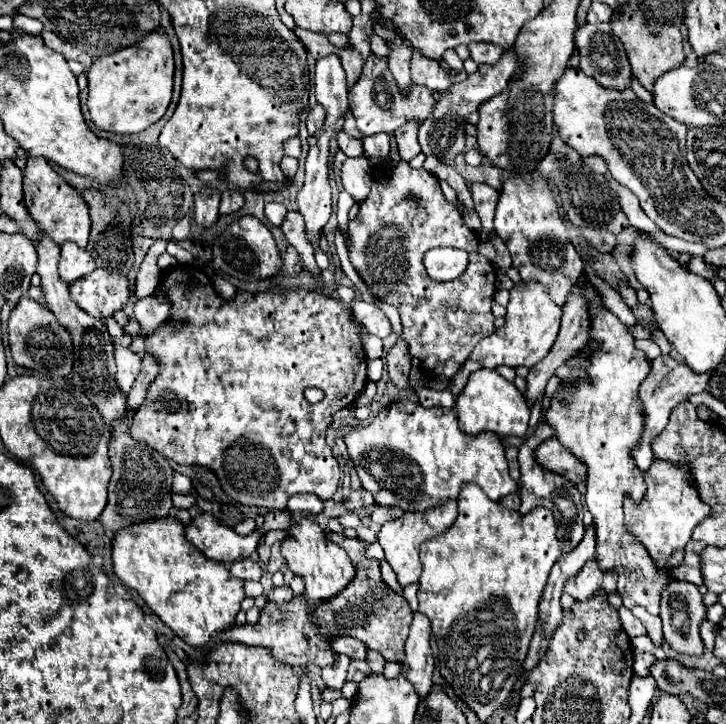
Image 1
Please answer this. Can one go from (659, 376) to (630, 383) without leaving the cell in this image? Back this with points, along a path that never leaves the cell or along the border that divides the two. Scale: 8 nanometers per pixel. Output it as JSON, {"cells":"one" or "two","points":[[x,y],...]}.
{"cells":"two","points":[[642,437],[644,434],[645,415],[640,399],[640,387],[648,378],[650,371],[652,371],[652,360]]}

